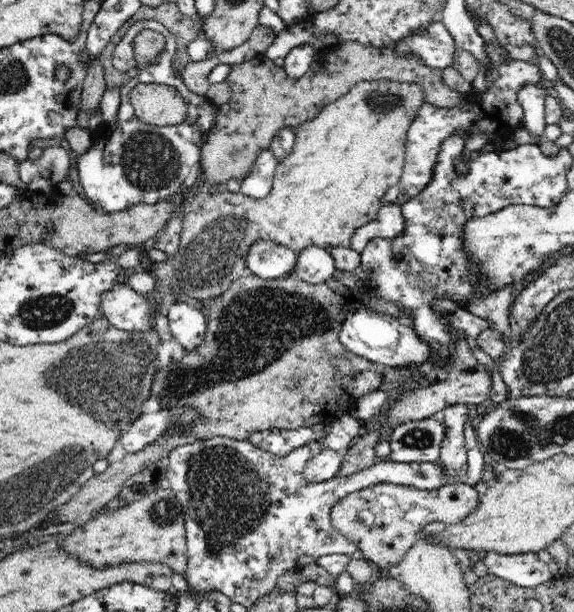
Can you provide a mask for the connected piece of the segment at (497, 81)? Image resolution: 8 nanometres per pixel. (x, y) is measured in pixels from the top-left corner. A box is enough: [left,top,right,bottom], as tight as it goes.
[383,44,543,205]

